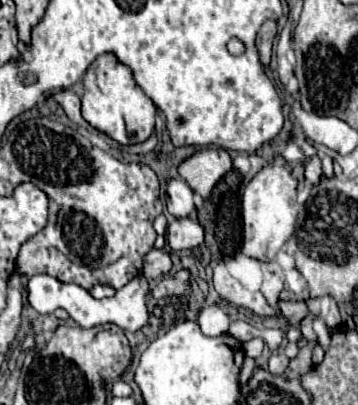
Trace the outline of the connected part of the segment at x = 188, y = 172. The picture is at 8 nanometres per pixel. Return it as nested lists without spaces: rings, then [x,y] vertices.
[[[200,149],[178,167],[180,177],[198,191],[204,199],[210,197],[212,187],[232,169],[232,159],[226,149]]]

